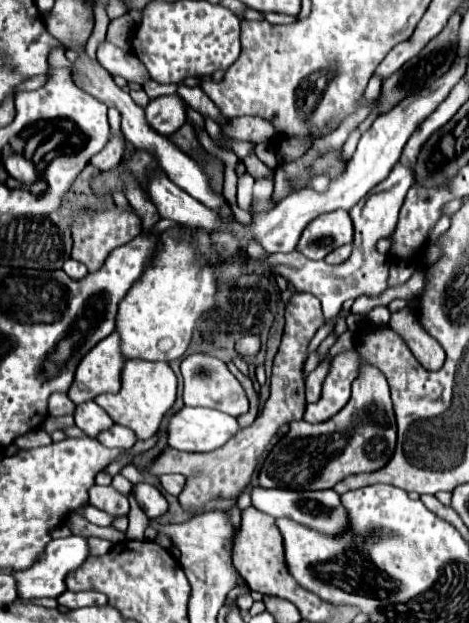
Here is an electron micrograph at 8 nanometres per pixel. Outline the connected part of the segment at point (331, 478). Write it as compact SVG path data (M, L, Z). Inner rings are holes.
M363 364L359 368L359 376L353 382L351 400L343 406L341 412L337 412L331 420L321 424L309 424L305 420L297 420L289 424L289 432L273 446L271 456L267 454L261 470L259 470L259 486L263 488L289 488L289 490L325 490L333 488L339 480L361 474L361 472L375 472L385 466L385 462L393 456L395 450L395 438L397 438L397 426L395 426L395 414L393 404L389 396L389 386L381 370L375 366Z

